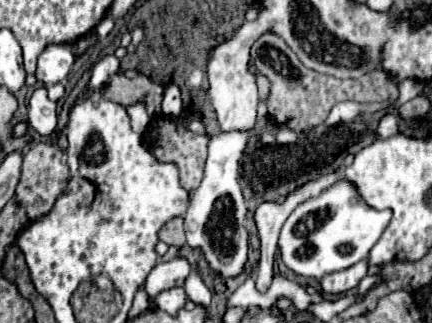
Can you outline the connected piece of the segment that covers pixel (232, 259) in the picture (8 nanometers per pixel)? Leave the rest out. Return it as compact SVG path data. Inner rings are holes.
M231 130L210 136L205 174L197 190L191 192L191 202L185 214L187 244L199 250L209 268L221 278L237 278L243 274L249 250L249 236L245 228L247 204L239 184L239 160L253 130Z

